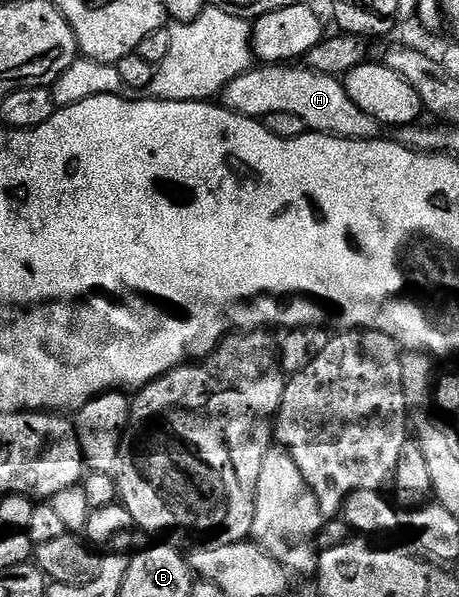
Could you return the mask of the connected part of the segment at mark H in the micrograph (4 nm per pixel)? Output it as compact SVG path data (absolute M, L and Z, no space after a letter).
M263 64L258 68L247 70L224 87L221 102L226 109L256 120L273 112L289 112L305 120L308 131L332 134L334 138L375 140L380 137L379 122L373 116L365 116L349 100L349 92L336 75L321 74L303 64Z

